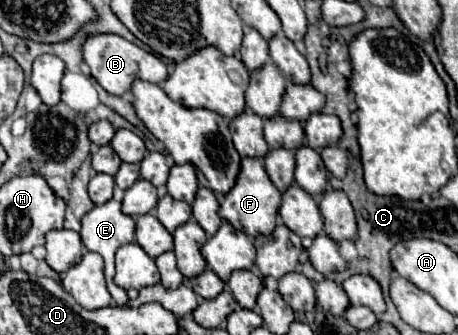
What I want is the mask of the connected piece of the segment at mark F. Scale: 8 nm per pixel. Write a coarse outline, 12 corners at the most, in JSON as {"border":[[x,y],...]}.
{"border":[[242,158],[220,218],[250,238],[278,224],[280,190],[260,158]]}

